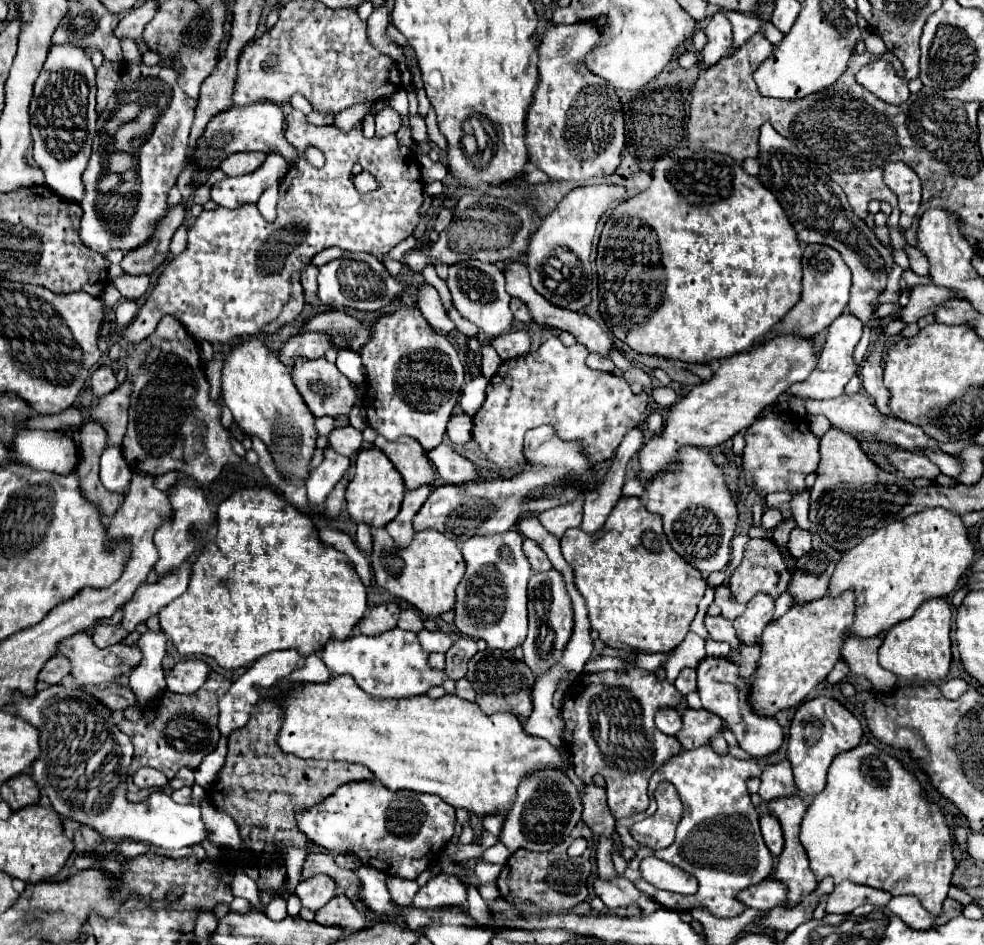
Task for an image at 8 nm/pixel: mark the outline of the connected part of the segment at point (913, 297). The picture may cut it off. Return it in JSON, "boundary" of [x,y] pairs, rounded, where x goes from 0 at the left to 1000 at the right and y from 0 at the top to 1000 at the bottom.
{"boundary":[[[949,301],[931,303],[925,309],[925,320],[919,326],[915,326],[909,334],[915,341],[925,343],[925,341],[931,341],[933,337],[937,337],[941,332],[949,332],[953,322],[961,320],[963,315],[965,315],[965,309],[961,309],[961,305],[953,305]]]}

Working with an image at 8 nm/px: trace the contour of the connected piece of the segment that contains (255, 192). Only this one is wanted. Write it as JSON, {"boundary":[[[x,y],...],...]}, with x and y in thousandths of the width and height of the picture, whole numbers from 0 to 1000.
{"boundary":[[[272,161],[264,178],[240,188],[226,188],[215,195],[215,212],[226,220],[242,220],[248,216],[260,216],[266,203],[278,195],[285,195],[295,174],[283,161]]]}

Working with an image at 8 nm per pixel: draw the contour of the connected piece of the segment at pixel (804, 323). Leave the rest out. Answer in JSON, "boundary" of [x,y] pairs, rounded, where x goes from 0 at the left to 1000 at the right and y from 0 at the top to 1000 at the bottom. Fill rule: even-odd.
{"boundary":[[[823,258],[817,262],[815,271],[817,279],[817,294],[815,294],[815,315],[813,320],[791,341],[791,345],[776,358],[783,360],[787,356],[795,353],[809,353],[813,358],[825,358],[833,353],[837,347],[841,347],[862,324],[862,311],[864,311],[864,284],[856,275],[856,271],[843,262],[843,260],[829,260]]]}

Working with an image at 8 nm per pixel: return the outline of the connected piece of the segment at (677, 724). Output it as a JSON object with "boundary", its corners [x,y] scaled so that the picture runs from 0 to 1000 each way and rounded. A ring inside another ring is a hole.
{"boundary":[[[683,749],[671,751],[669,758],[665,760],[665,764],[667,764],[667,770],[669,770],[671,775],[679,777],[679,779],[685,779],[685,777],[693,770],[693,760],[691,760],[691,756],[689,756],[687,751],[683,751]]]}

